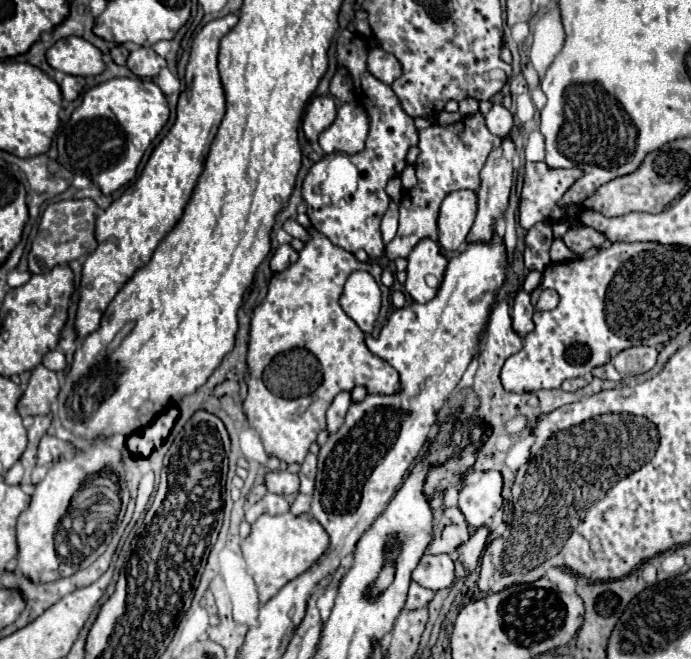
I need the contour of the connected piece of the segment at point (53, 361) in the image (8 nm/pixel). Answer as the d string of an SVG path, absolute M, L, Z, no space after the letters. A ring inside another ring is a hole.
M52 350L52 352L48 352L48 354L44 356L42 364L44 364L48 370L58 372L58 370L64 370L64 368L66 368L66 358L64 358L64 354L62 354L60 350Z

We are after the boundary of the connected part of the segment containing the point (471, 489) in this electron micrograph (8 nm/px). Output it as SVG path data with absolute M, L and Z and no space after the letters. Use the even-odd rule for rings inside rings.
M484 472L476 484L462 486L460 490L460 510L472 530L490 522L490 518L502 508L502 474Z

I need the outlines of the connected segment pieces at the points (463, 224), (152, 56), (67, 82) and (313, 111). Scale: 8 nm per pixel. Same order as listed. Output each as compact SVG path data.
M456 190L444 198L438 216L440 230L438 244L442 254L450 256L462 248L466 234L474 224L474 218L476 218L476 192Z
M142 46L130 52L128 56L128 68L138 76L138 78L154 78L160 68L166 66L166 60L160 58L152 48Z
M64 76L62 84L60 84L60 90L62 90L64 100L74 100L80 94L80 90L84 88L84 84L86 82L80 76Z
M328 94L312 98L312 102L308 104L304 122L302 122L302 130L306 138L310 142L316 142L318 134L324 132L332 124L334 118L336 118L336 104Z

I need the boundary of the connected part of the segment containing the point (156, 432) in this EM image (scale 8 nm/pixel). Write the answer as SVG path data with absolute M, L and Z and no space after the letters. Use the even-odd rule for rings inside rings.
M168 408L166 412L162 412L150 424L150 428L142 428L140 432L132 434L126 440L126 448L132 454L132 458L148 458L150 452L160 448L162 442L166 440L166 436L170 434L176 418L178 418L178 410L176 408Z

